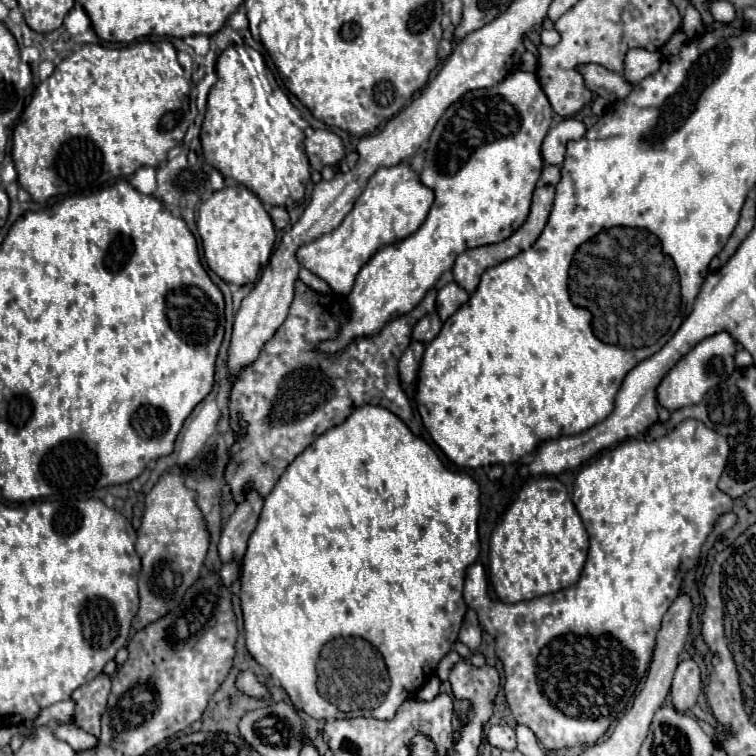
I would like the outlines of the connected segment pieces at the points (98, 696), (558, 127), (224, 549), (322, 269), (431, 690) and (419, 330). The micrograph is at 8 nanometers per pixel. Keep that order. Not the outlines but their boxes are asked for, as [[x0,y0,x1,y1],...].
[[72,673,110,737],[542,117,586,165],[218,491,262,563],[298,163,432,295],[416,677,440,701],[412,313,442,343]]

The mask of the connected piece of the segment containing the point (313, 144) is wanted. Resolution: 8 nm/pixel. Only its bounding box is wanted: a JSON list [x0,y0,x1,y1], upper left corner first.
[304,129,344,171]

